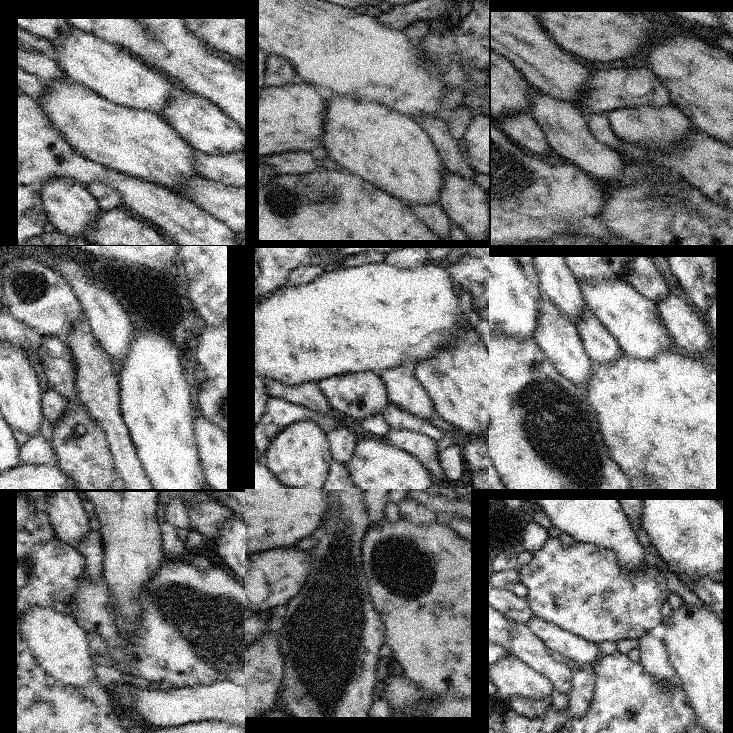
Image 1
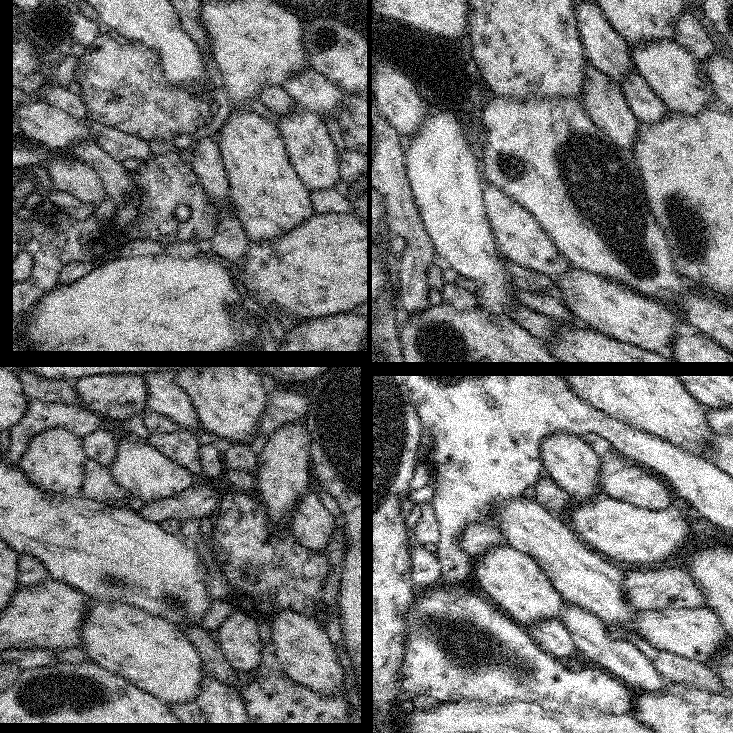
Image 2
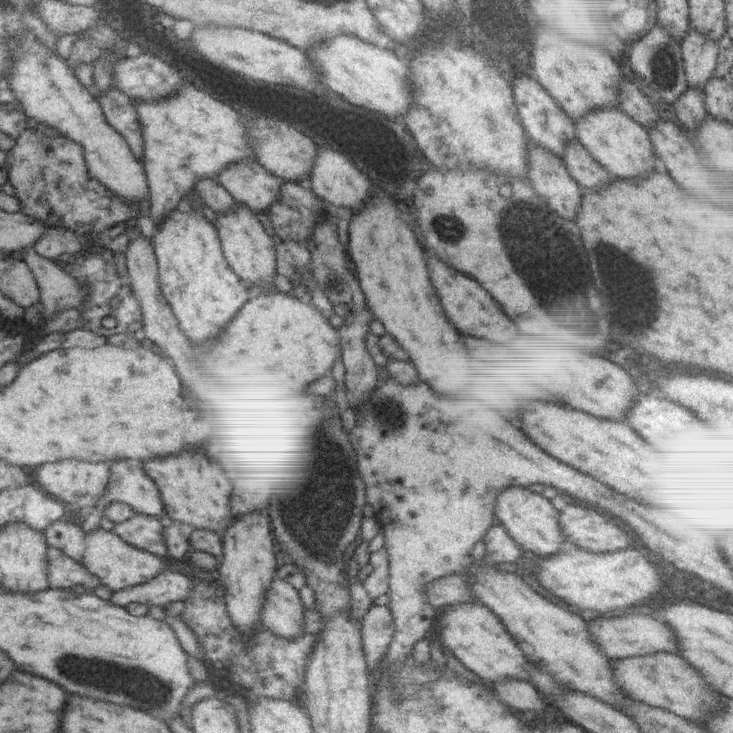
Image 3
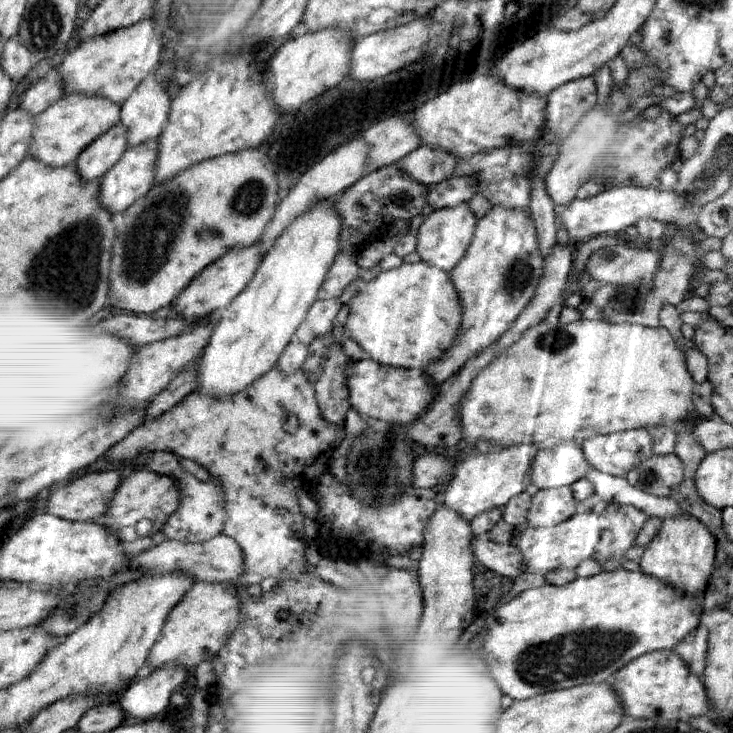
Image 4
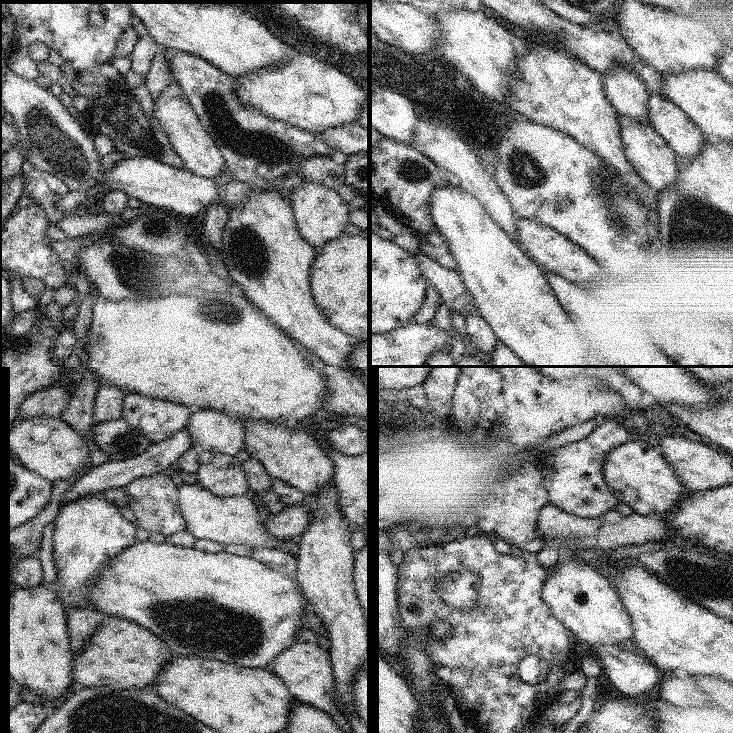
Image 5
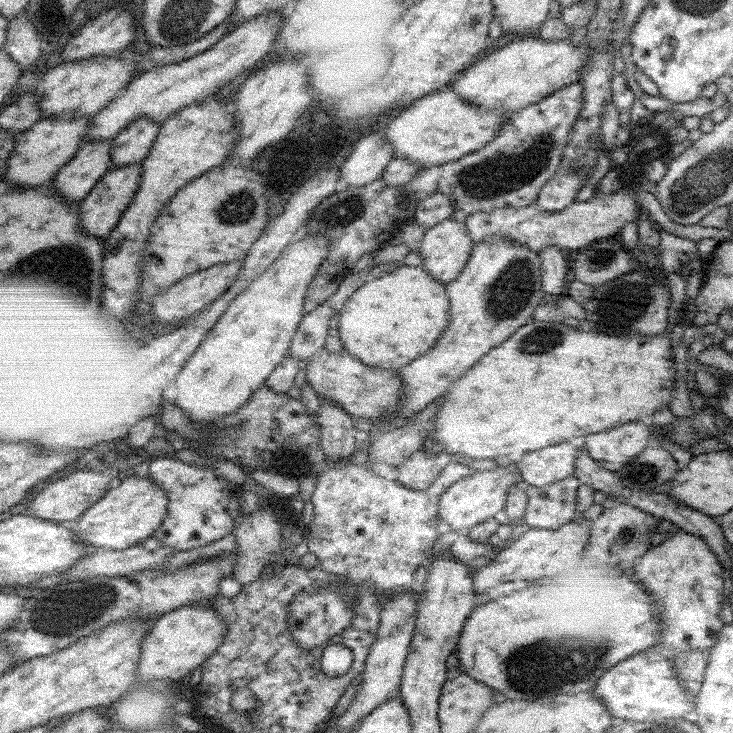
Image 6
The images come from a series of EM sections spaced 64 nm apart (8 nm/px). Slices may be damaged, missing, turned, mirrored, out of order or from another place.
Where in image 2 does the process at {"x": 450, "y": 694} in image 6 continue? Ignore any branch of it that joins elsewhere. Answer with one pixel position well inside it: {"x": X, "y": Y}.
{"x": 238, "y": 639}

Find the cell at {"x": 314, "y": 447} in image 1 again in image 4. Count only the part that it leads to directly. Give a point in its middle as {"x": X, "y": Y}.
{"x": 684, "y": 554}

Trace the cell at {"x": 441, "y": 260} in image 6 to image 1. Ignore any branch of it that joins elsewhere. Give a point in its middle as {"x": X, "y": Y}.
{"x": 12, "y": 383}

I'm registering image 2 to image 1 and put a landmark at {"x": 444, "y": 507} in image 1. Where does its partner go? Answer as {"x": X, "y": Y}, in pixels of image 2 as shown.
{"x": 484, "y": 285}

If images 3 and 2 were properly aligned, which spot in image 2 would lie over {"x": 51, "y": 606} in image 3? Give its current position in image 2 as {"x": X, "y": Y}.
{"x": 85, "y": 517}

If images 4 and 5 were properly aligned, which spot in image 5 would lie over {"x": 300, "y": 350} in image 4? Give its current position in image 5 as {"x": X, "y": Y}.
{"x": 468, "y": 316}

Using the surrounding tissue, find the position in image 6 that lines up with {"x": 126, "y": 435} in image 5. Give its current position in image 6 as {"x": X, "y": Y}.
{"x": 646, "y": 467}

